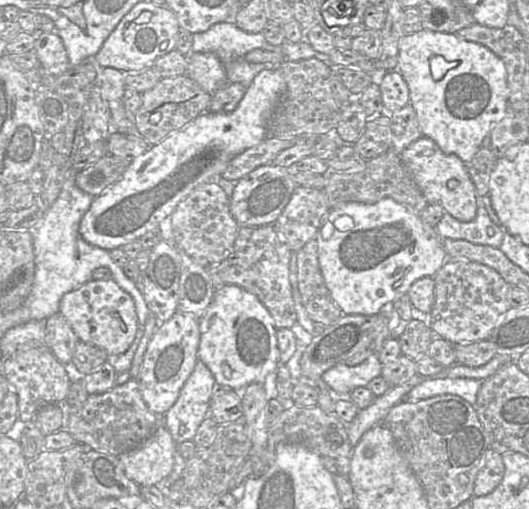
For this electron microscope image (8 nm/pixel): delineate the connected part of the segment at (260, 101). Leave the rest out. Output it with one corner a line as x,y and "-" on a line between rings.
279,66
259,72
246,88
245,94
235,110
229,113
205,111
184,127
171,131
163,140
137,156
128,165
121,177
108,186
100,195
94,197
90,207
84,213
79,233
89,244
110,251
133,240
138,240
146,232
169,217
177,204
189,195
197,186
215,183
221,177
228,163
247,148
256,146
269,137
269,123
275,109
283,98
285,79

